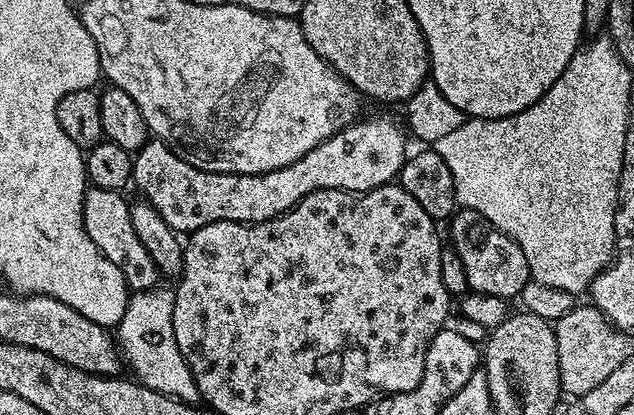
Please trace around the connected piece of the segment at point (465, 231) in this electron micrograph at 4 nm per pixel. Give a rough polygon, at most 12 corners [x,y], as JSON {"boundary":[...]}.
{"boundary":[[474,210],[450,220],[470,290],[510,300],[530,281],[517,242]]}

